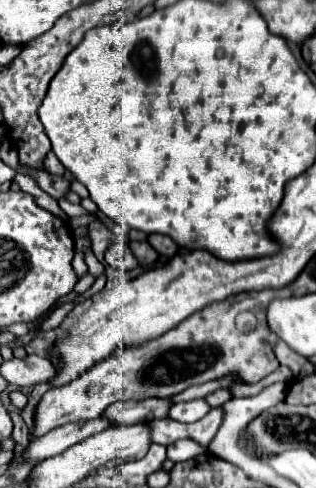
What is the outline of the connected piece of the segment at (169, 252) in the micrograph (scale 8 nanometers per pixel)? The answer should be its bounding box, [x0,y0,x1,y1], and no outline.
[147,233,179,257]

